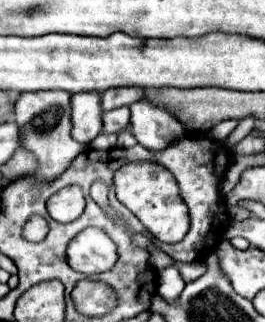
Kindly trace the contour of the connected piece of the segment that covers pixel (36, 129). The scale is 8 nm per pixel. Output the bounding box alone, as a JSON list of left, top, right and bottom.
[16,91,86,181]

